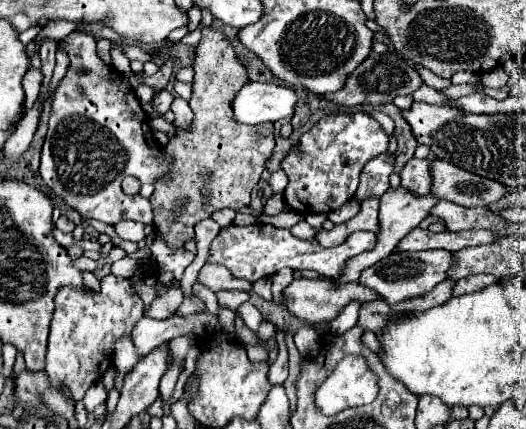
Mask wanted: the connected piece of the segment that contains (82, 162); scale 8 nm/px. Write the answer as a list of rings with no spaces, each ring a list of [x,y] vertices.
[[[74,30],[58,42],[58,48],[66,52],[70,66],[52,102],[40,162],[42,180],[84,218],[94,218],[104,224],[116,224],[124,218],[152,224],[150,202],[142,196],[124,194],[120,184],[128,174],[140,178],[140,182],[154,182],[170,171],[172,158],[162,154],[154,135],[150,134],[148,114],[132,88],[116,78],[108,78],[118,76],[118,72],[100,60],[94,36]]]

